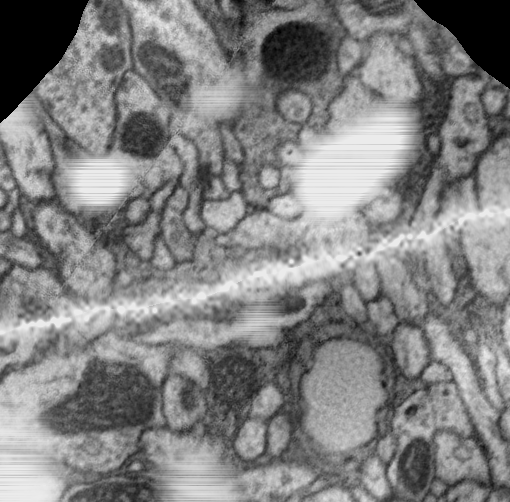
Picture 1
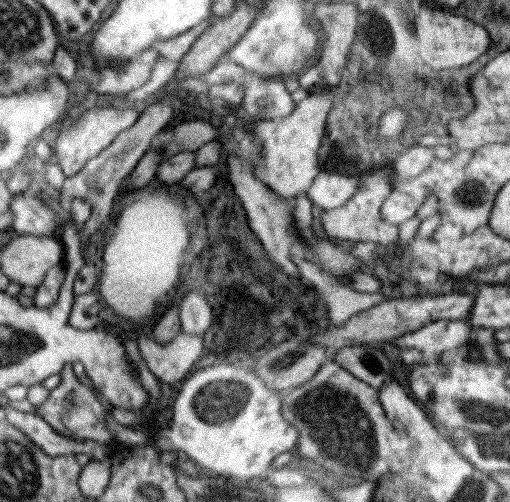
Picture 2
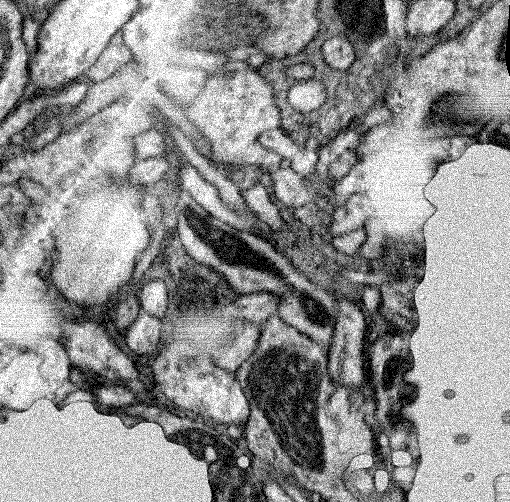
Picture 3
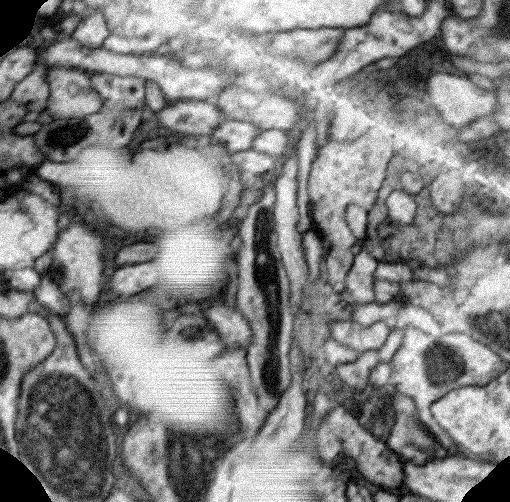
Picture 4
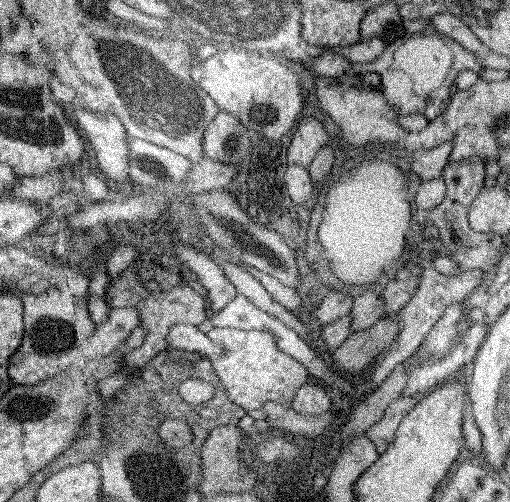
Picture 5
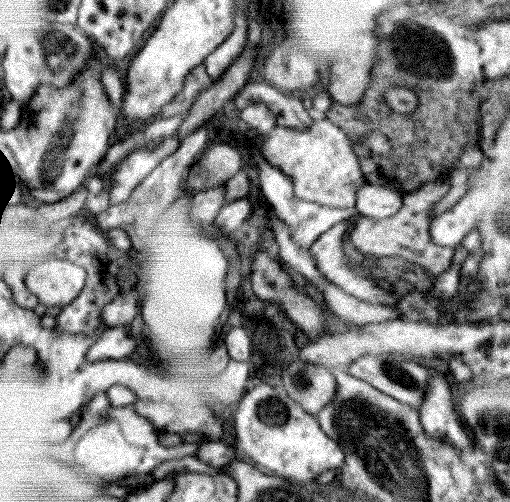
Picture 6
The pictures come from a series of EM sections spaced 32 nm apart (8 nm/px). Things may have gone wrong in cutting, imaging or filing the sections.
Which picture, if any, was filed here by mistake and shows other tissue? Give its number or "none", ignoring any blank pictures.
none

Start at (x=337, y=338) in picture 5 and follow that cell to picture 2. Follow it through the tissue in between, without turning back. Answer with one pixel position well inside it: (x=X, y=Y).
(x=209, y=156)

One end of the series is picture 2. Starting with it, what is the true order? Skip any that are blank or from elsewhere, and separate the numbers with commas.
2, 6, 5, 3, 4, 1

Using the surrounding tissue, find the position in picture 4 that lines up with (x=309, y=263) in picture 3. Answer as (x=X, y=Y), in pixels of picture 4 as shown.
(x=301, y=340)

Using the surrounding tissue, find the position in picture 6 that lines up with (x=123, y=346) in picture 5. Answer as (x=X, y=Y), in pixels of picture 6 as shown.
(x=448, y=203)

